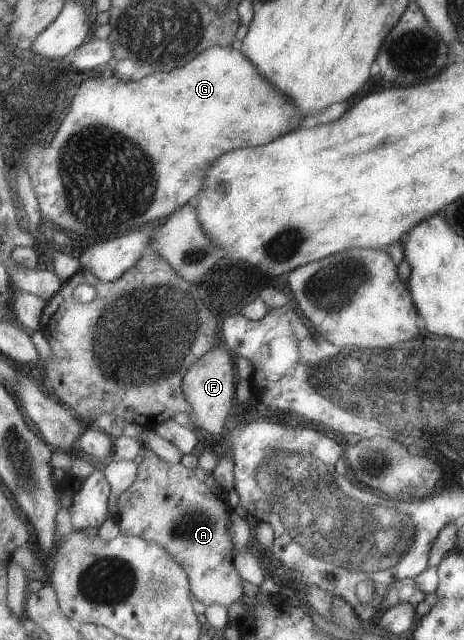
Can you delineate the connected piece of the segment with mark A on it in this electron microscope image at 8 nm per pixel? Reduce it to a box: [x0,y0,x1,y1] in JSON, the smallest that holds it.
[117,449,243,608]

